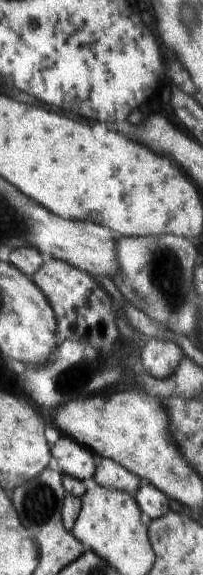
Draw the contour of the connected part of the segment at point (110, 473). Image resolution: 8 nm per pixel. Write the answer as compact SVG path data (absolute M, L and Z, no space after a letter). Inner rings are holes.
M100 458L93 481L98 486L123 490L135 497L140 488L140 480L120 463L109 458Z

